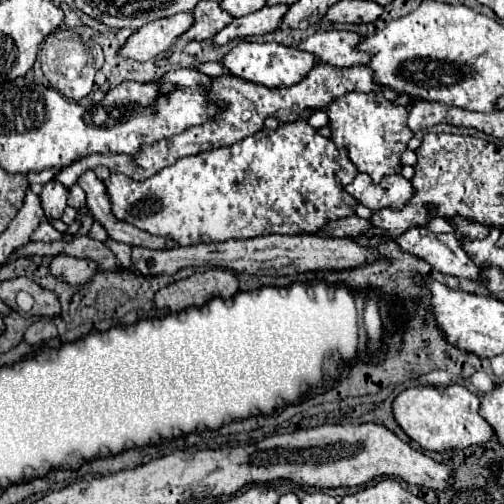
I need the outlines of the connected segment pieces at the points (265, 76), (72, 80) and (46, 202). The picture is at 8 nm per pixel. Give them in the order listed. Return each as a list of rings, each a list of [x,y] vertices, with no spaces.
[[[242,41],[230,53],[226,53],[224,65],[232,71],[232,75],[236,75],[240,79],[260,83],[266,87],[286,87],[286,85],[296,85],[298,81],[302,81],[302,77],[306,77],[306,73],[310,73],[310,69],[314,65],[318,65],[318,59],[312,53],[306,53],[306,51],[300,51],[294,47],[286,47],[280,43]]]
[[[58,29],[44,39],[42,51],[40,51],[40,63],[42,63],[44,77],[50,81],[50,85],[56,91],[66,95],[68,99],[80,101],[92,91],[94,75],[104,65],[104,53],[96,41],[92,41],[92,39],[82,41],[74,31]]]
[[[48,181],[40,193],[44,217],[46,219],[60,219],[64,213],[64,207],[66,207],[66,197],[68,197],[68,191],[62,187],[62,183]]]

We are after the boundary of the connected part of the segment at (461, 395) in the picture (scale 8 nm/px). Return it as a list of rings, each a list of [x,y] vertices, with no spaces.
[[[462,385],[450,387],[410,387],[394,399],[394,417],[404,433],[414,439],[422,449],[446,451],[482,445],[494,437],[492,425],[480,417],[480,399],[476,393]]]

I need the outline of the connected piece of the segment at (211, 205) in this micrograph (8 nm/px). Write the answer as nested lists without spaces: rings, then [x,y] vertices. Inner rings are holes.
[[[306,121],[280,125],[276,131],[260,129],[258,133],[212,151],[182,157],[144,181],[134,181],[122,173],[112,173],[104,185],[108,189],[112,211],[120,221],[132,223],[152,235],[162,235],[182,247],[198,243],[222,243],[228,239],[250,239],[260,235],[314,235],[326,221],[338,221],[356,213],[358,201],[344,191],[344,185],[358,175],[346,149],[336,149],[334,141],[322,137]]]

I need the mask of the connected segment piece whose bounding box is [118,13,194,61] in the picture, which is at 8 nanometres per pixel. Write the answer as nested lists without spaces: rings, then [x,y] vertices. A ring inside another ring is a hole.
[[[178,13],[174,17],[162,17],[158,21],[146,23],[126,39],[126,43],[118,49],[118,55],[136,61],[148,61],[168,51],[172,39],[192,27],[192,23],[192,13]]]

